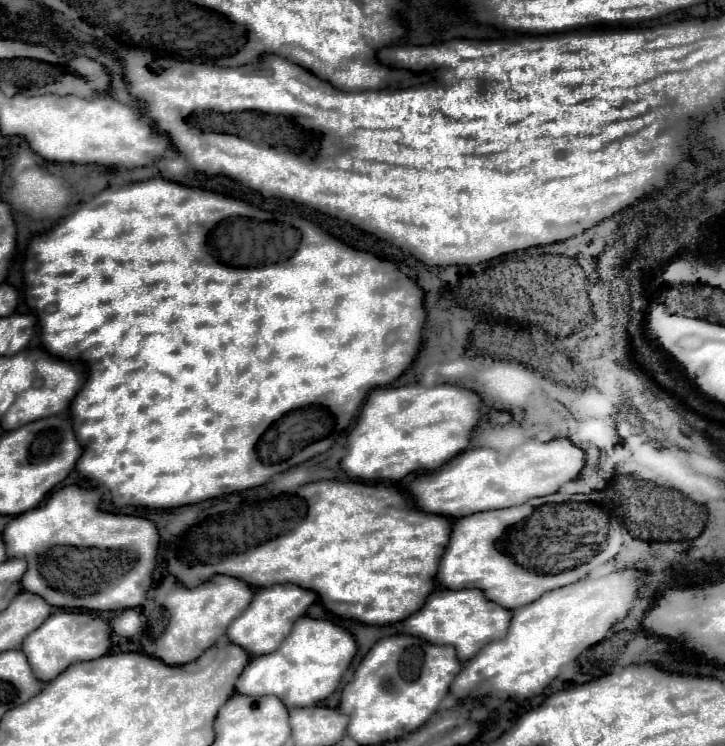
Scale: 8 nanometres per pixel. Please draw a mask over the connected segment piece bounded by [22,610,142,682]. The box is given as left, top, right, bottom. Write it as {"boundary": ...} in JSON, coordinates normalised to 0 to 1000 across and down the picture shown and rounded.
{"boundary":[[[80,818],[69,823],[50,845],[44,845],[33,861],[30,861],[30,874],[39,882],[39,890],[47,901],[47,906],[55,914],[72,912],[77,901],[86,901],[94,895],[94,890],[102,890],[105,885],[132,885],[143,877],[149,877],[149,850],[157,845],[166,853],[185,853],[196,842],[193,823],[188,818],[171,818],[160,823],[154,834],[141,831],[130,823],[116,823],[116,820],[94,820],[94,818]]]}

